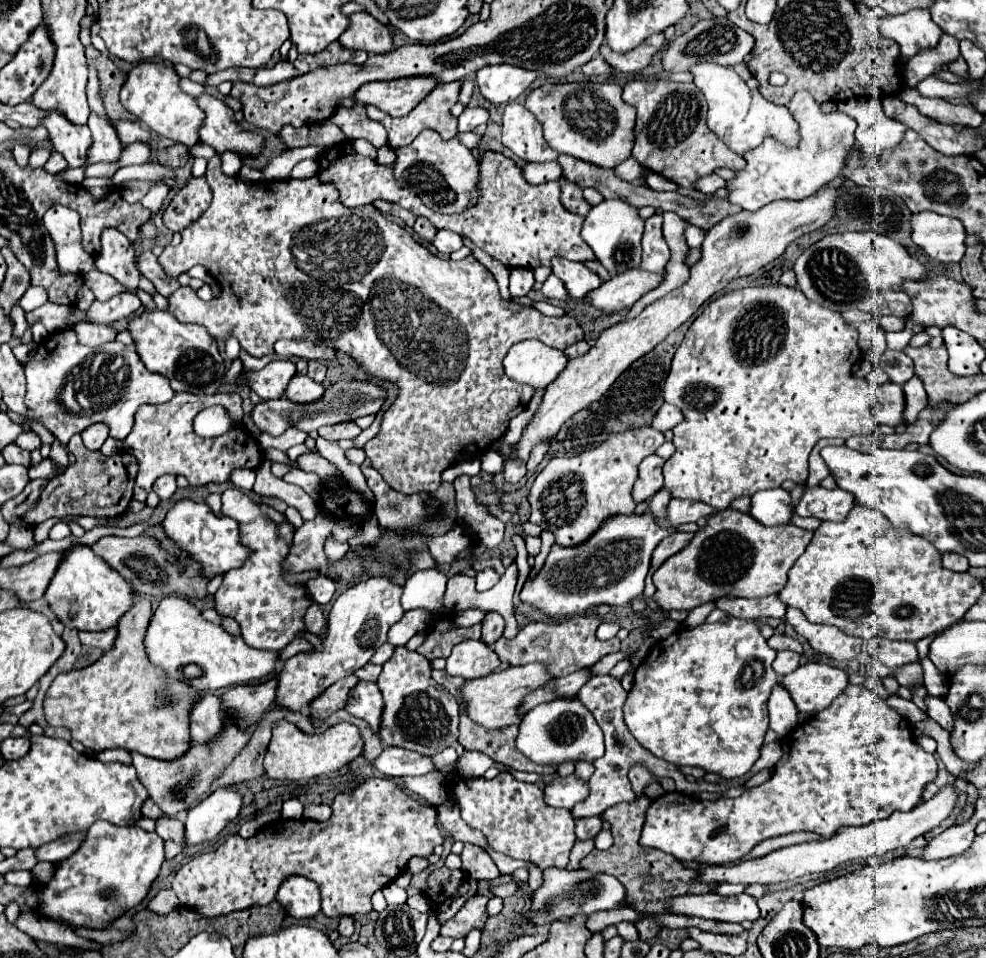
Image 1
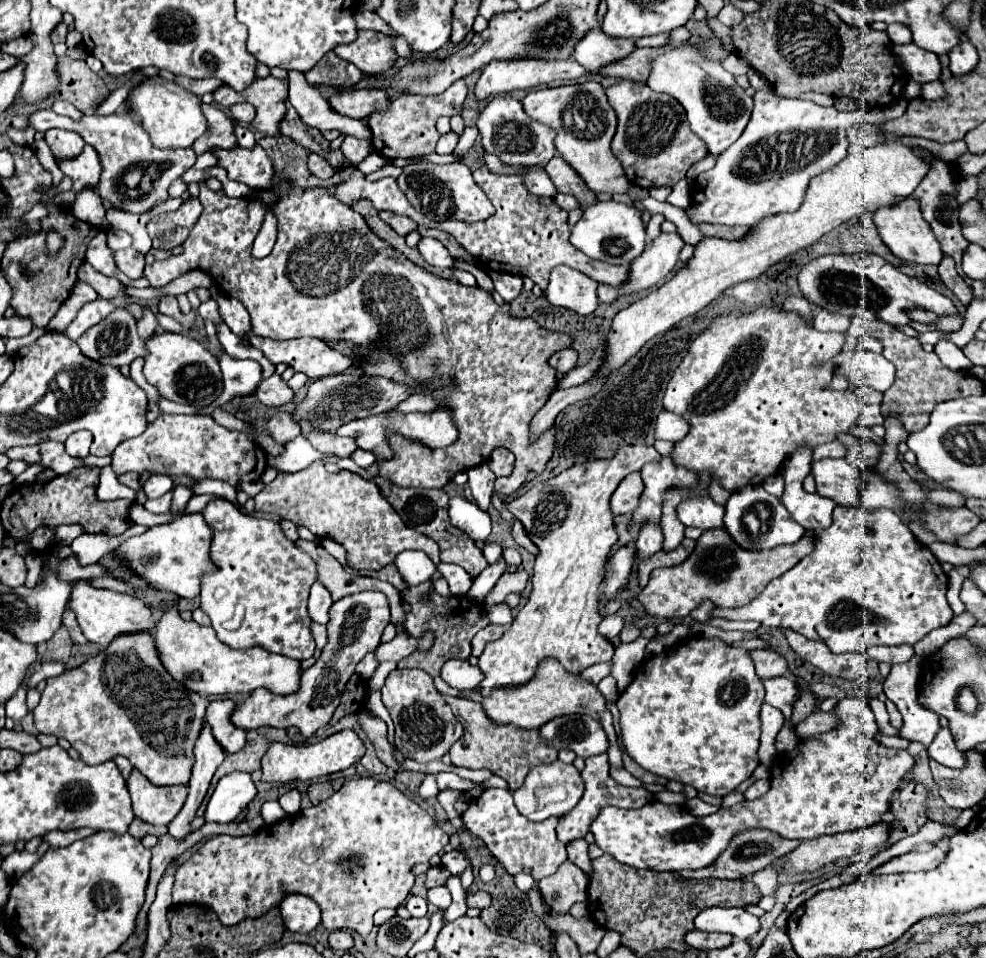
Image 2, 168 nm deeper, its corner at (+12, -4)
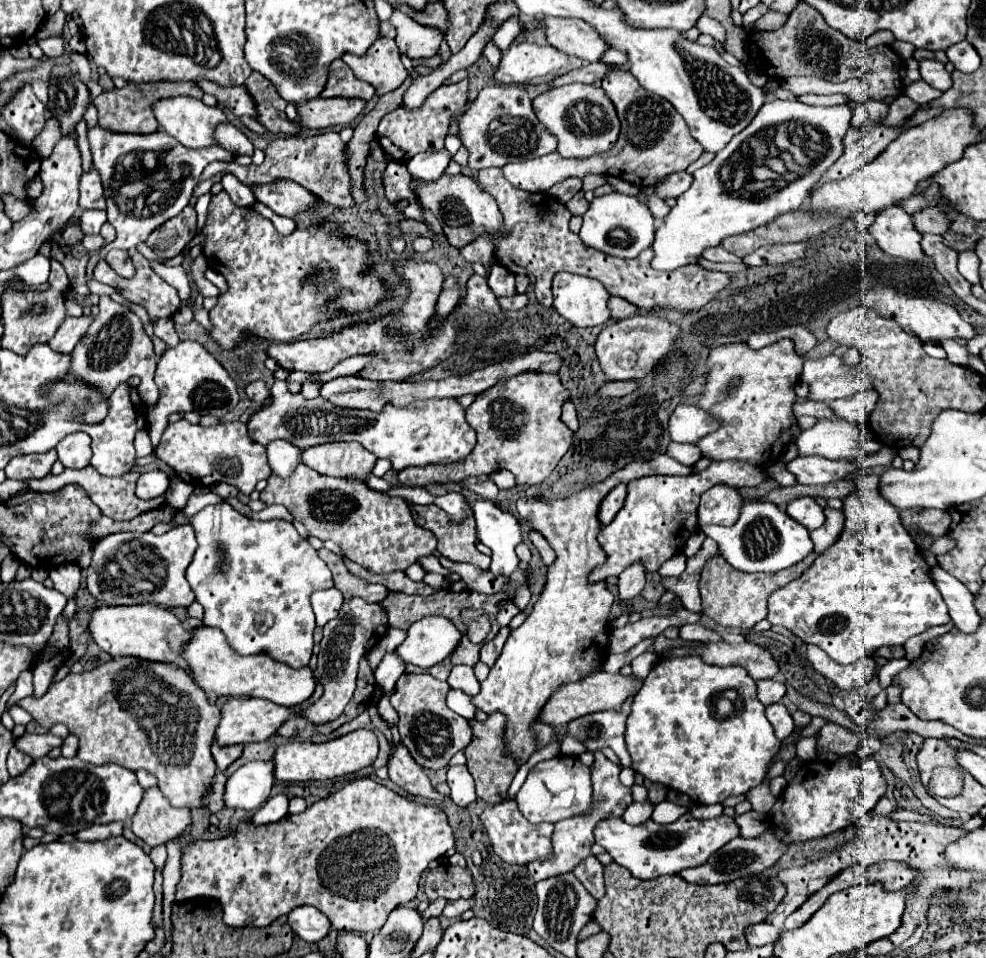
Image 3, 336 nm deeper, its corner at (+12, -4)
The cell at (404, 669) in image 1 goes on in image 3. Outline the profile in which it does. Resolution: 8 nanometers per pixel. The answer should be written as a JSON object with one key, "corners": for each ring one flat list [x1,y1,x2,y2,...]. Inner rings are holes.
{"corners":[[404,673,394,687,394,693,390,695,390,703,398,713,398,729,400,729,400,741,408,747,414,761,426,769,442,769,448,765,450,757,458,751,462,751,470,739,472,731,464,717,448,709,446,705,446,693,450,685,446,681,438,681,432,675,420,673,420,675,408,675]]}

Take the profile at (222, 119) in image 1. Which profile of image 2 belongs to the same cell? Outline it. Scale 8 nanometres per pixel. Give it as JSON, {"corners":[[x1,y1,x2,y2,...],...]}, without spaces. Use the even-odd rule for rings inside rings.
{"corners":[[256,145,252,151,244,147,236,147,230,151,212,149,212,153,220,159,218,165,222,165,228,171,230,179,240,181,256,191,272,189,274,165,260,145]]}

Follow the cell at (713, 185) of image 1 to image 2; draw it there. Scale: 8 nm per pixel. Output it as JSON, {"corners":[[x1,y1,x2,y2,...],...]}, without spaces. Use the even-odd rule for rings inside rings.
{"corners":[[682,179,682,181,678,181,674,187,672,187,672,193,668,195,668,203,670,205,676,205,676,207,688,207,688,195,690,195,690,187,692,187,692,183,690,183,690,179]]}

